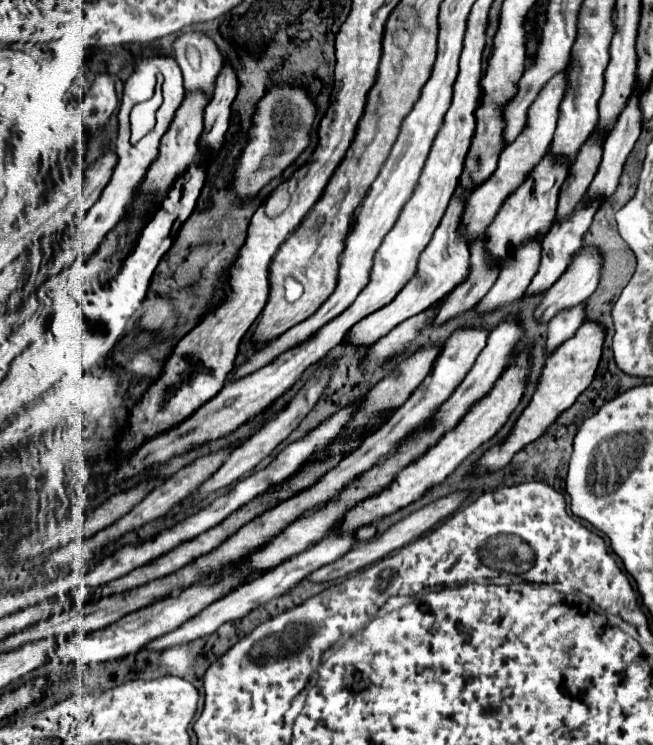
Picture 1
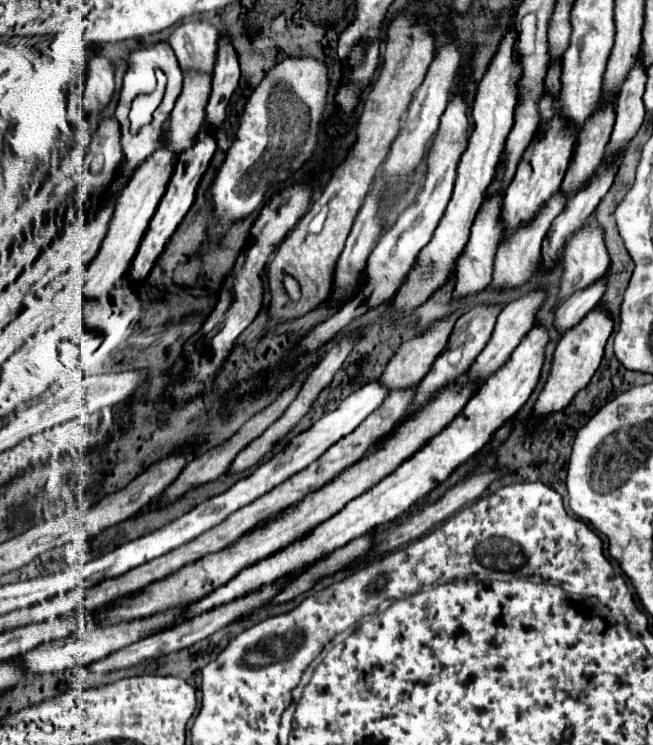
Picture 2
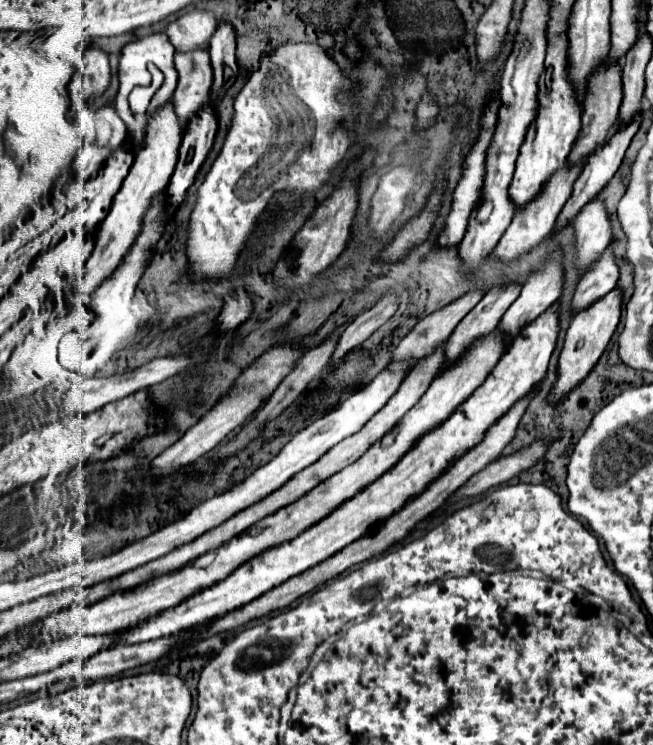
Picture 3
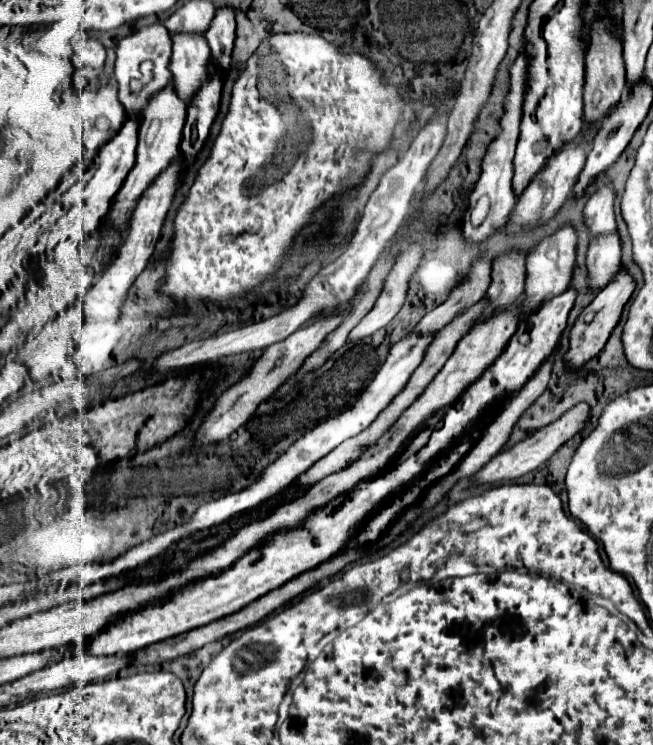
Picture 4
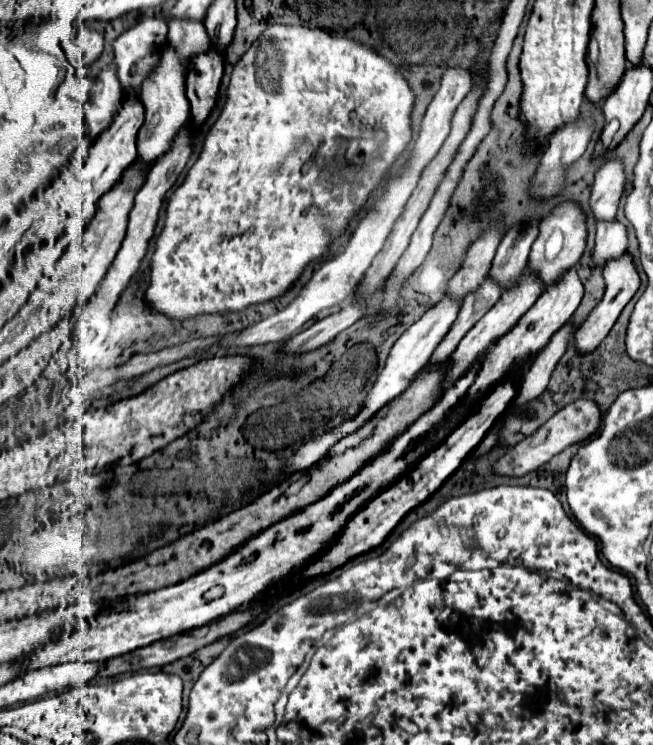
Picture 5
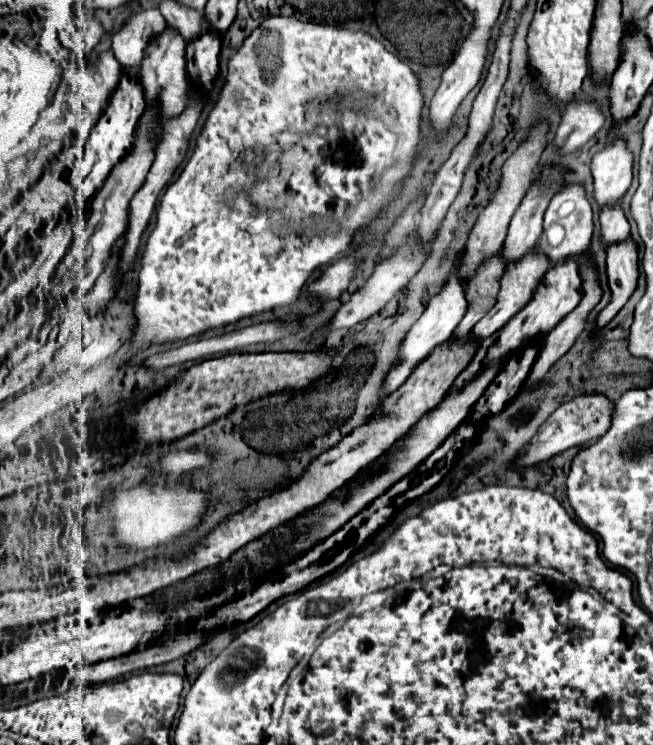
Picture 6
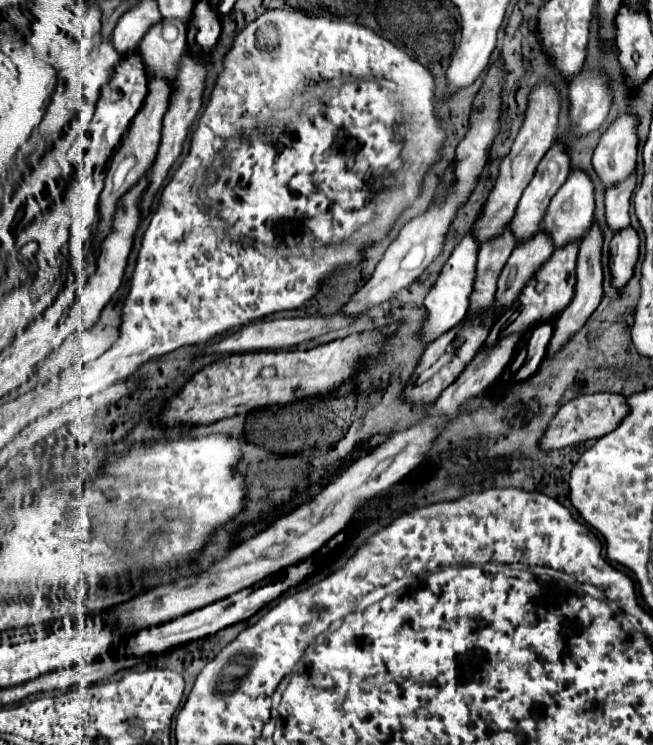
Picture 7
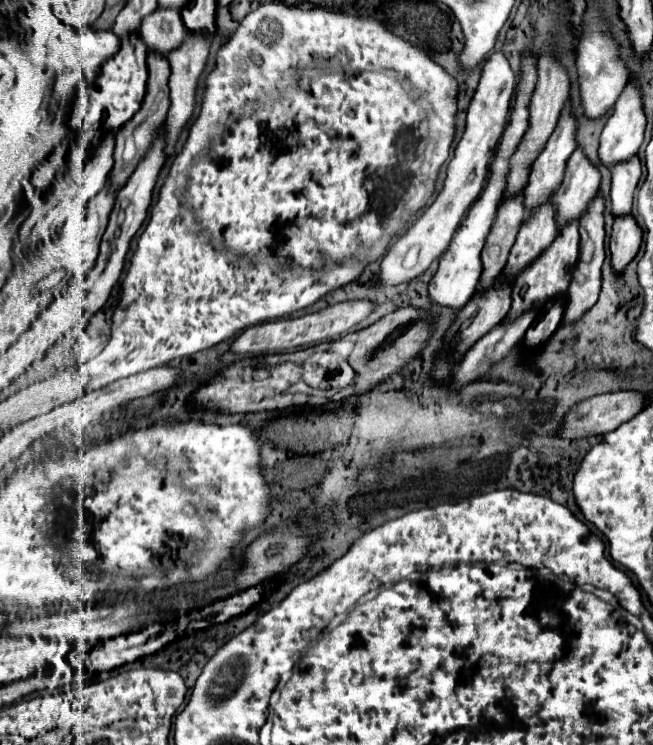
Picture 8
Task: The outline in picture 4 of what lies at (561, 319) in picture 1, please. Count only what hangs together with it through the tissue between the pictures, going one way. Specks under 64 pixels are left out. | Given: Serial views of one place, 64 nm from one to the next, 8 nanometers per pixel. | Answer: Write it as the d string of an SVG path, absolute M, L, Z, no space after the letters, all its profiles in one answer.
M616 230L612 236L604 236L604 240L594 240L594 244L590 244L586 268L590 274L590 292L598 292L612 282L620 270L620 238Z

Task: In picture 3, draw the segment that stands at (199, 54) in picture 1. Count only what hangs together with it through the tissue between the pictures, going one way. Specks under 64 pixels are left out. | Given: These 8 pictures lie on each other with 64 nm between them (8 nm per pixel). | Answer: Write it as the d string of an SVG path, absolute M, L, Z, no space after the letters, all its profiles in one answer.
M190 10L176 22L168 24L166 34L176 52L194 52L210 48L210 38L216 30L216 18L206 10Z

